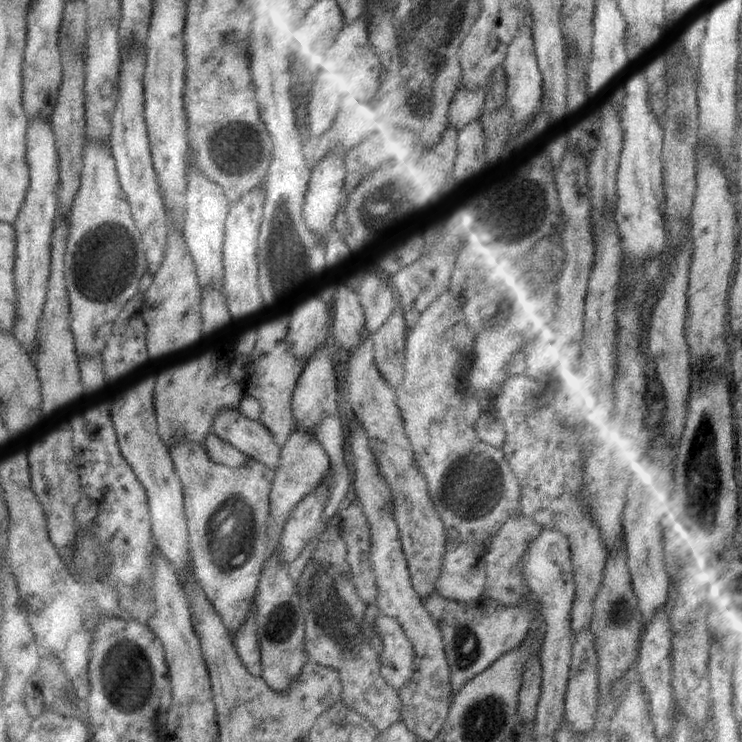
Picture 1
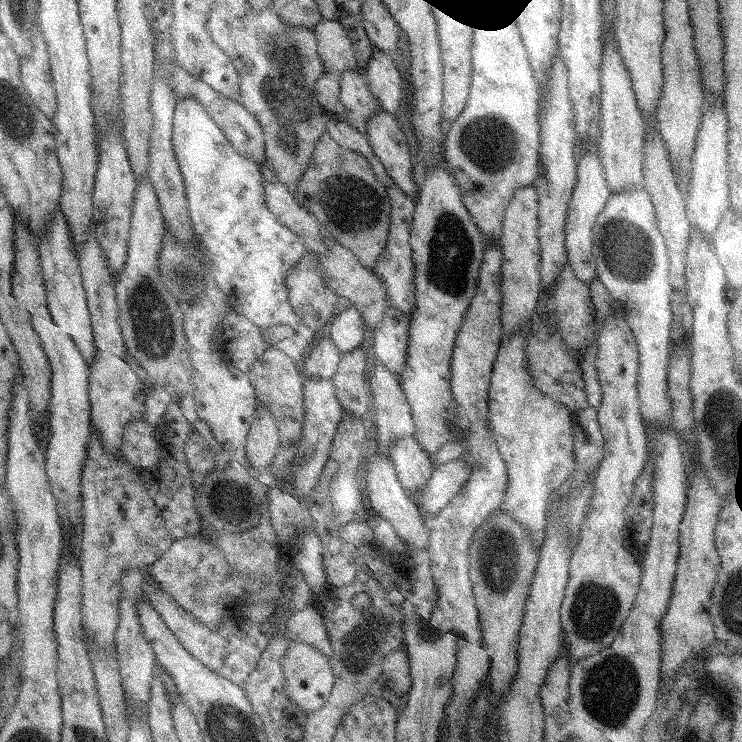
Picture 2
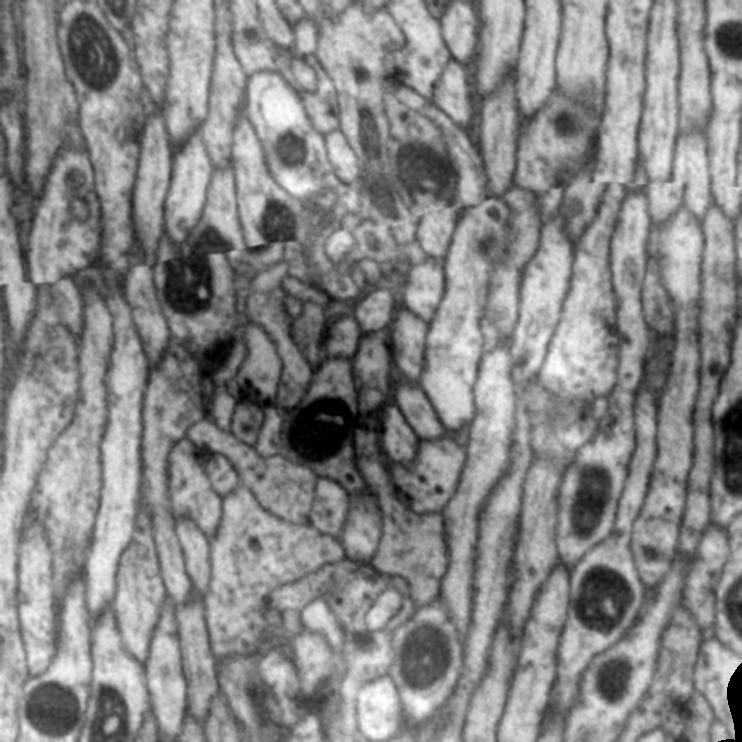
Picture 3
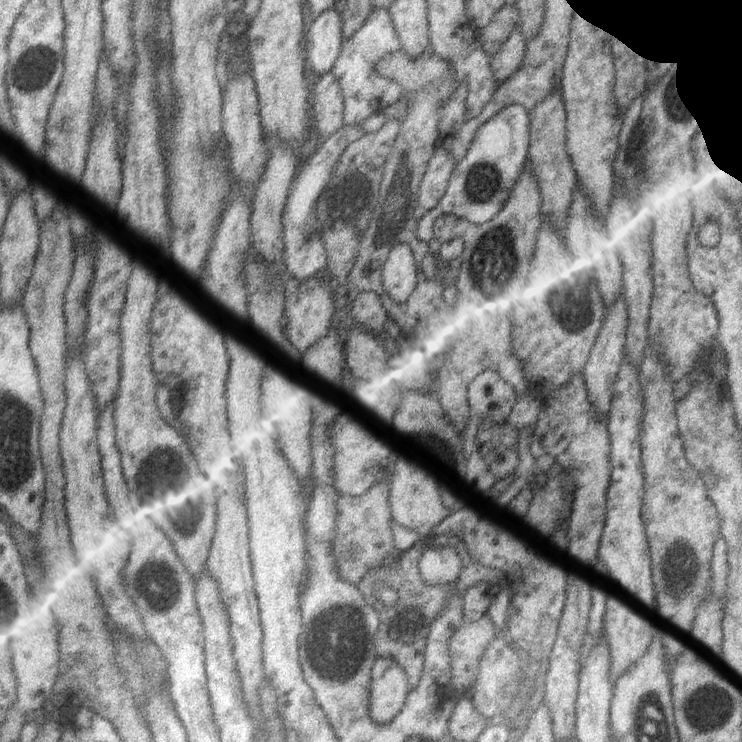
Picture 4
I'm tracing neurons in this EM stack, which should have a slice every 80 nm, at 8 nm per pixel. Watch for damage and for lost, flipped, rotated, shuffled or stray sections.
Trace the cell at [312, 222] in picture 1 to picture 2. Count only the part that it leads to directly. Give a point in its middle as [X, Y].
[382, 131]

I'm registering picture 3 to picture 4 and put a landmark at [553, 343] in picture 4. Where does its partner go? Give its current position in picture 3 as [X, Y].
[202, 321]

